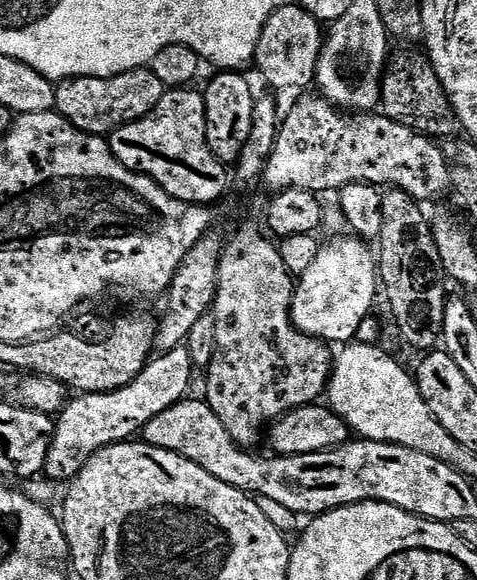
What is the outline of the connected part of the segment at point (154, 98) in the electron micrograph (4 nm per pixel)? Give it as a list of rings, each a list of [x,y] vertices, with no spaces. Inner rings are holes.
[[[149,68],[123,72],[110,78],[66,78],[56,83],[55,110],[64,116],[69,125],[83,132],[108,136],[120,126],[150,114],[166,89],[159,76],[155,76]]]

